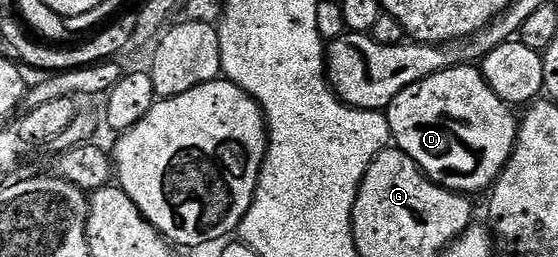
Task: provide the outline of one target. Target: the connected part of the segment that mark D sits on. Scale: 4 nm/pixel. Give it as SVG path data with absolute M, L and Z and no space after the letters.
M474 65L449 67L435 75L423 79L421 83L408 85L390 102L384 114L390 126L390 138L399 151L408 153L412 161L436 185L458 195L474 197L477 191L489 192L498 175L506 167L516 145L519 120L514 119L511 104L506 103L488 85L481 70Z

